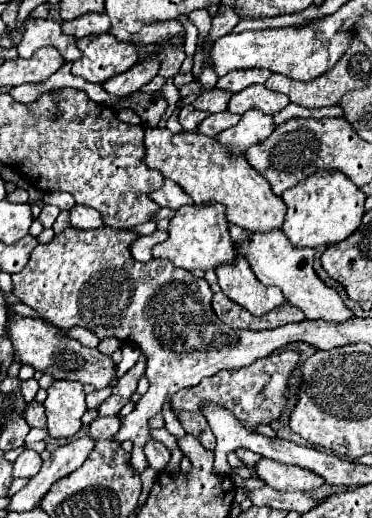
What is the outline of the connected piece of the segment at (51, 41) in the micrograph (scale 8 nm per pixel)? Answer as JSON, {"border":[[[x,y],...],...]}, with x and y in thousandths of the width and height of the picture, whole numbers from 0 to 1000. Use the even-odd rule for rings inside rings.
{"border":[[[78,37],[67,44],[67,60],[56,79],[46,83],[46,102],[62,114],[78,114],[110,91],[148,91],[159,95],[175,118],[212,114],[218,98],[202,91],[202,71],[169,68],[164,48],[132,37]]]}

